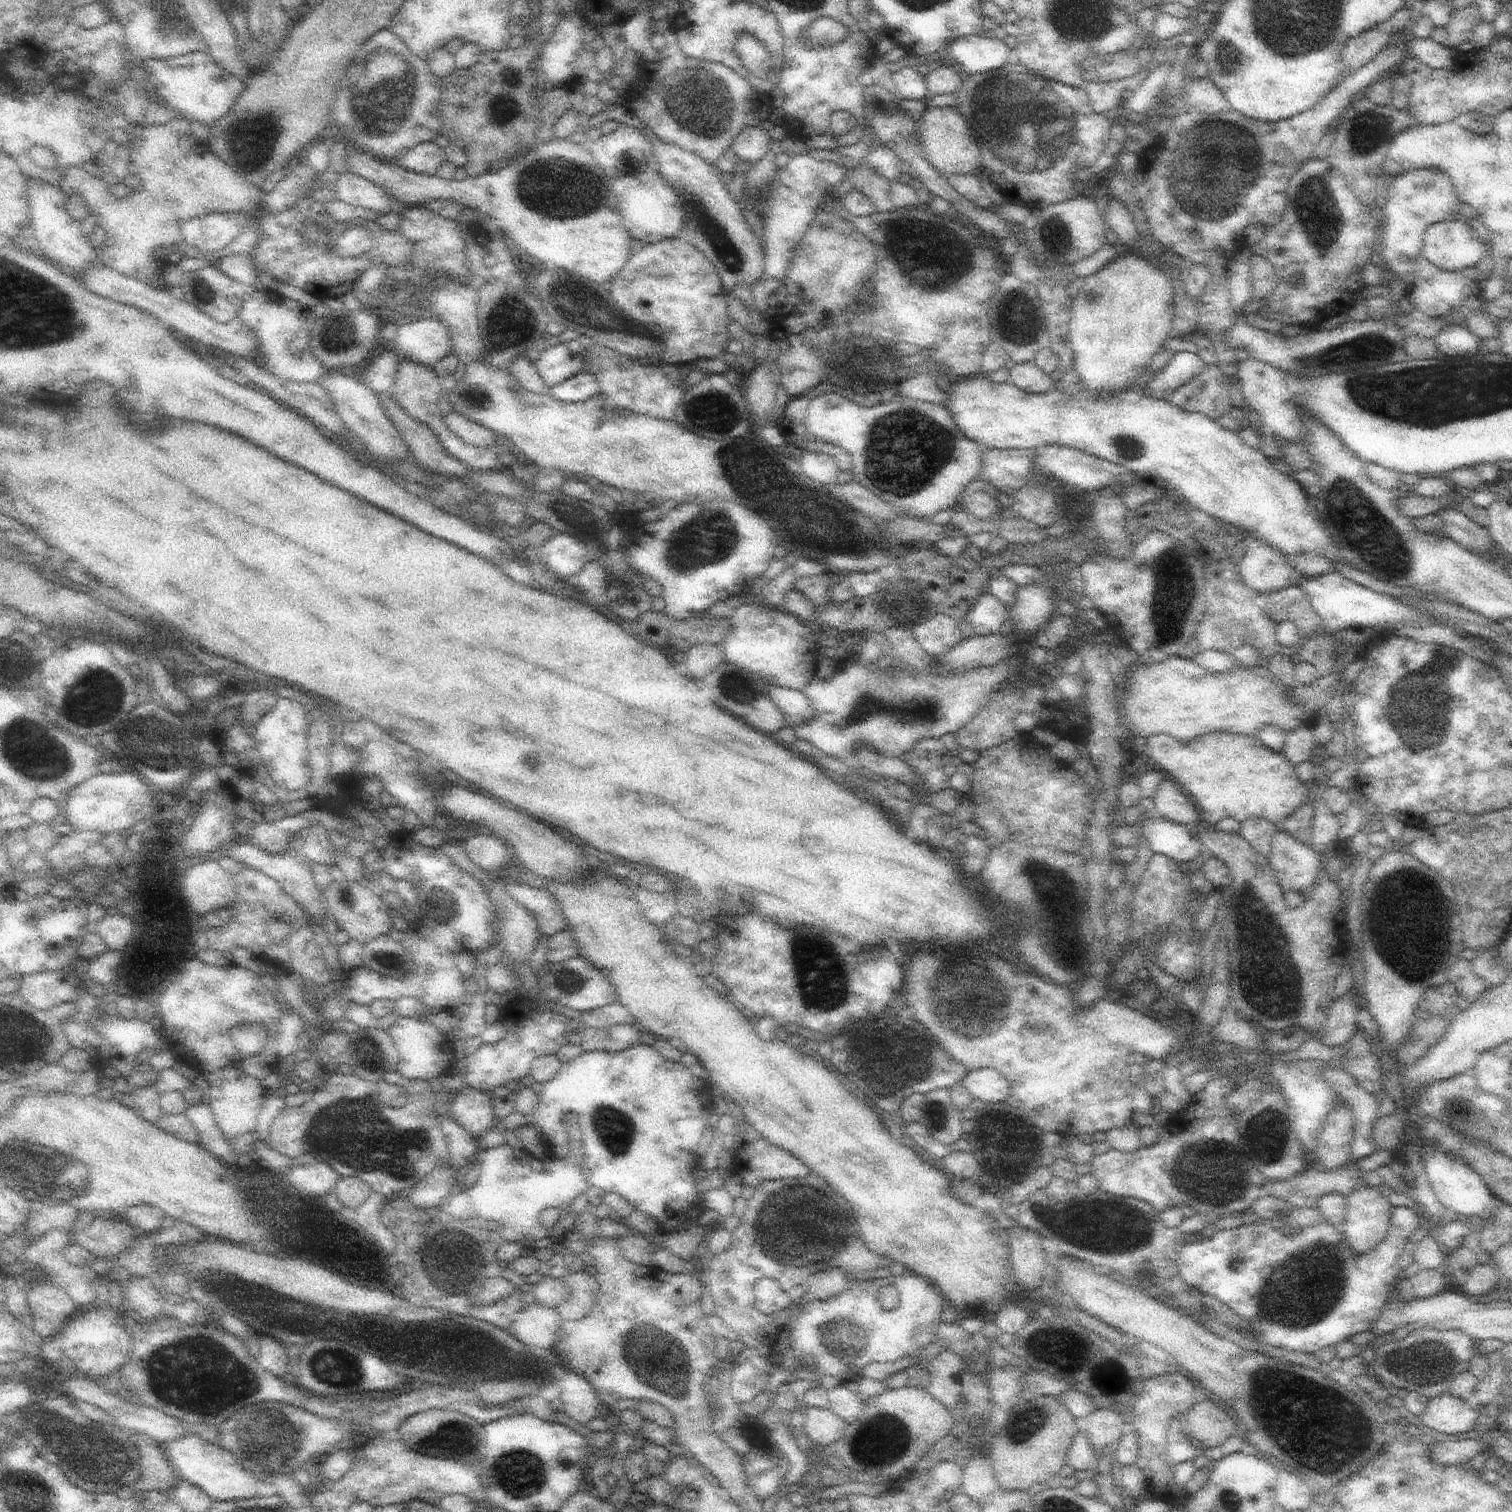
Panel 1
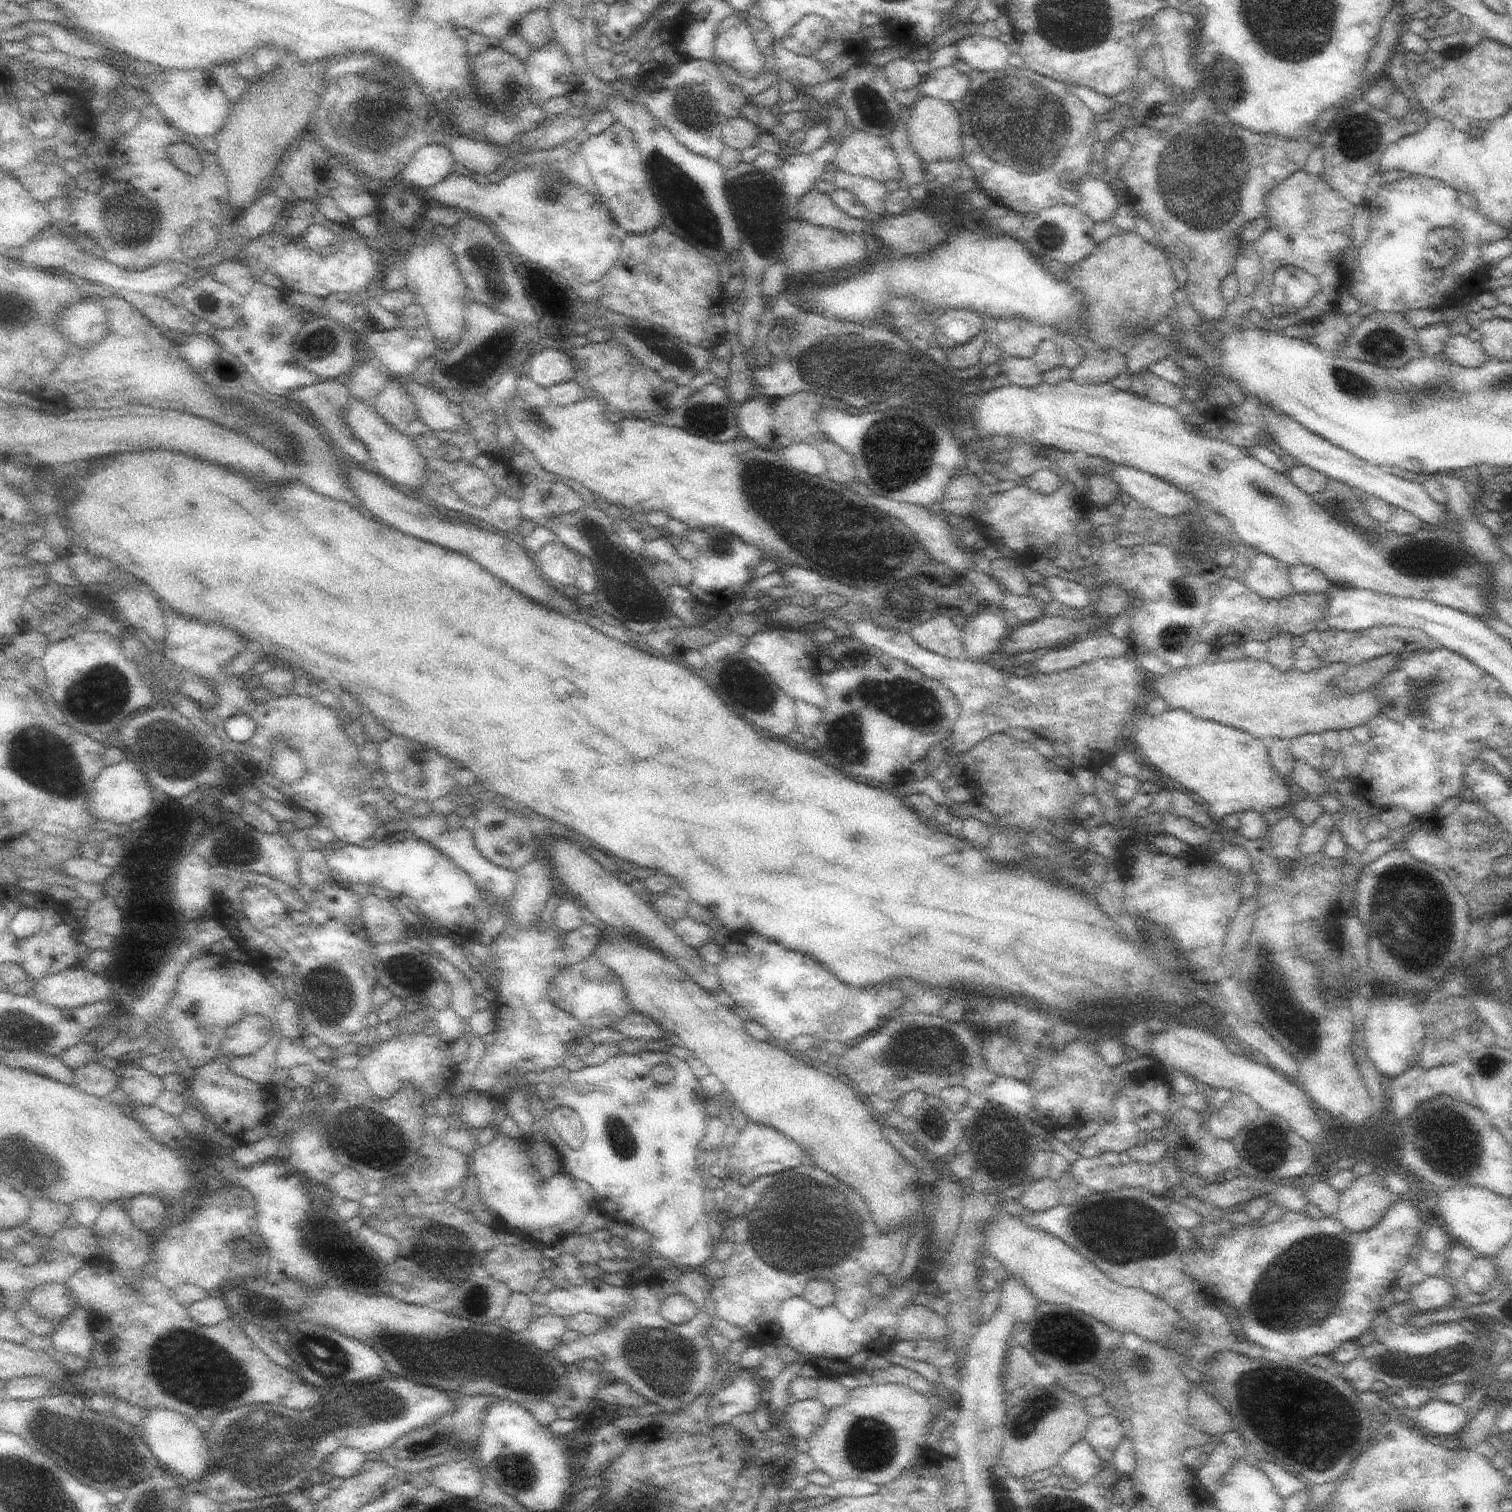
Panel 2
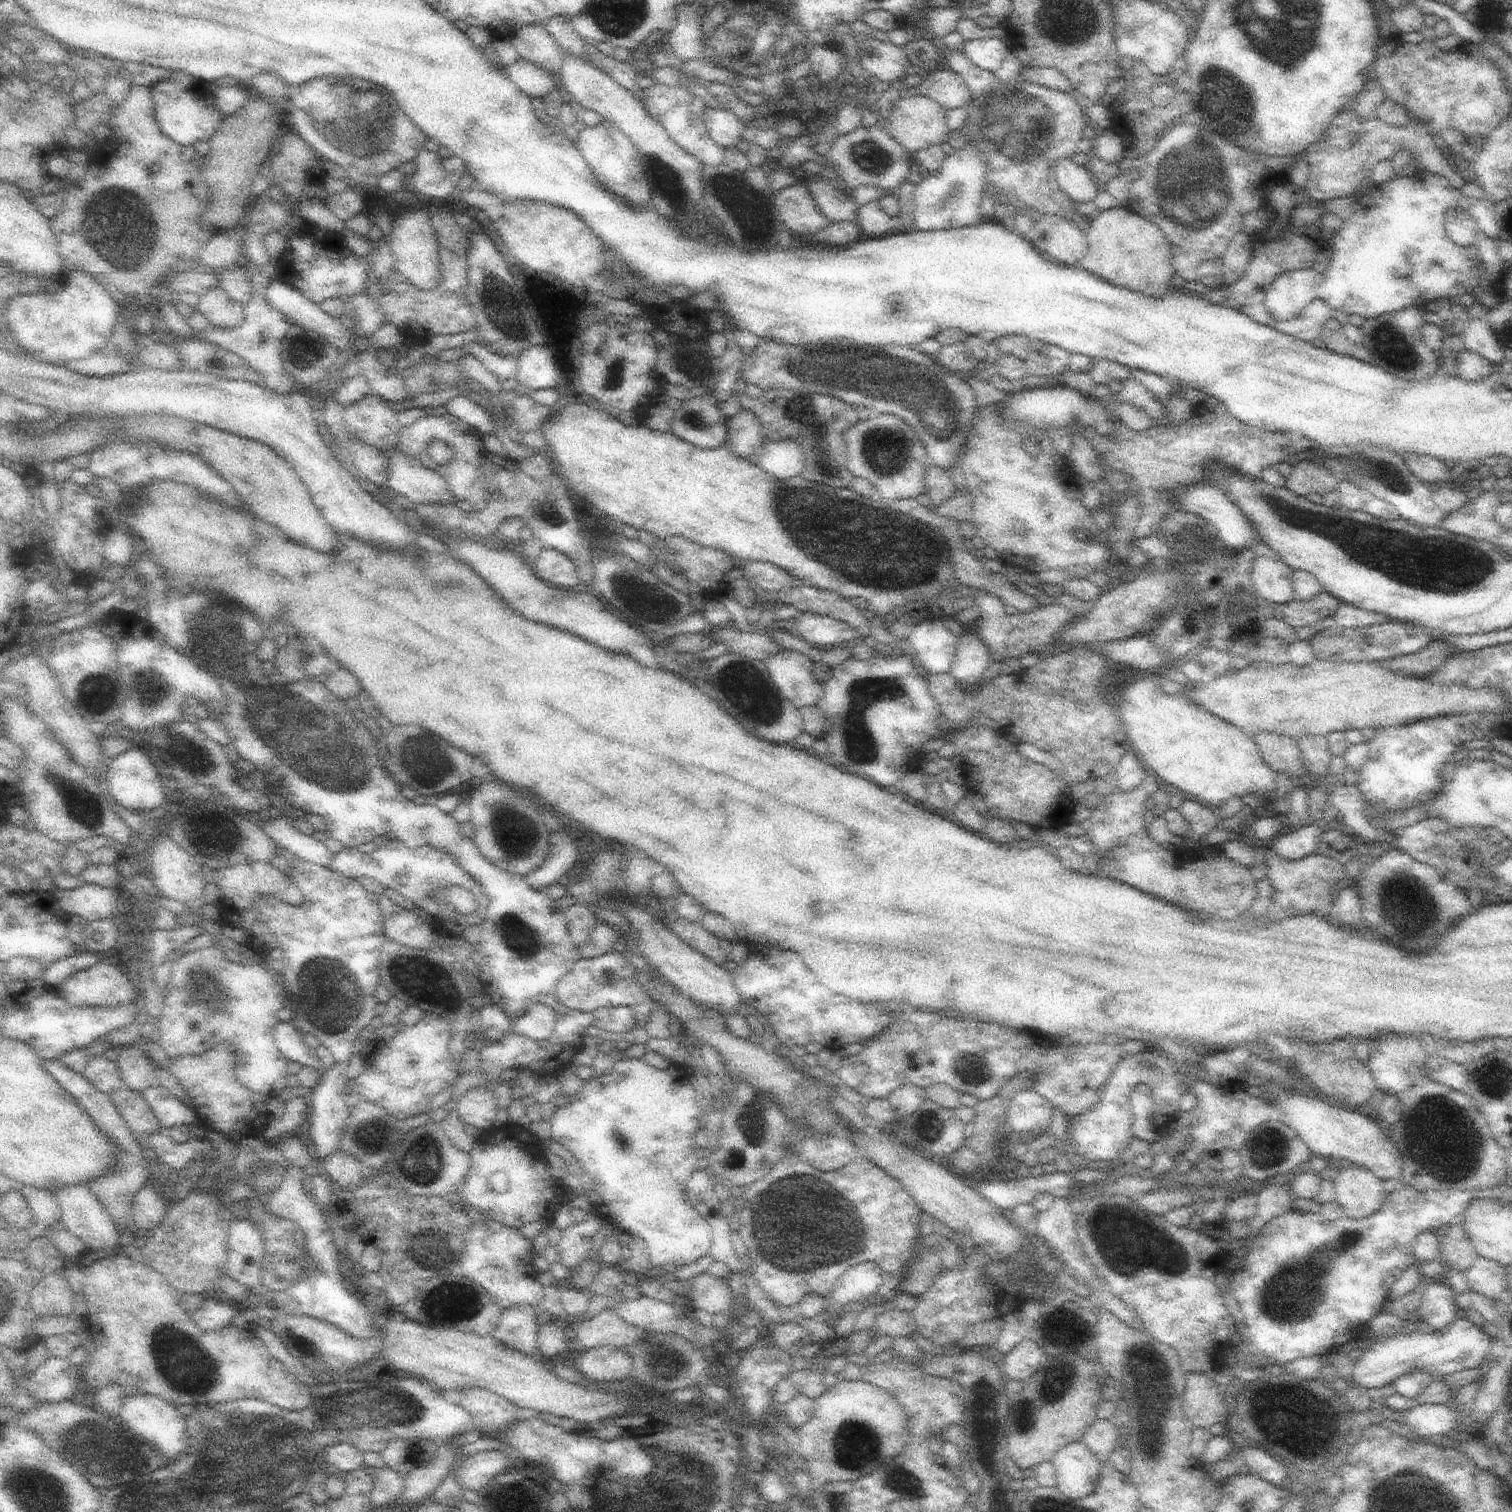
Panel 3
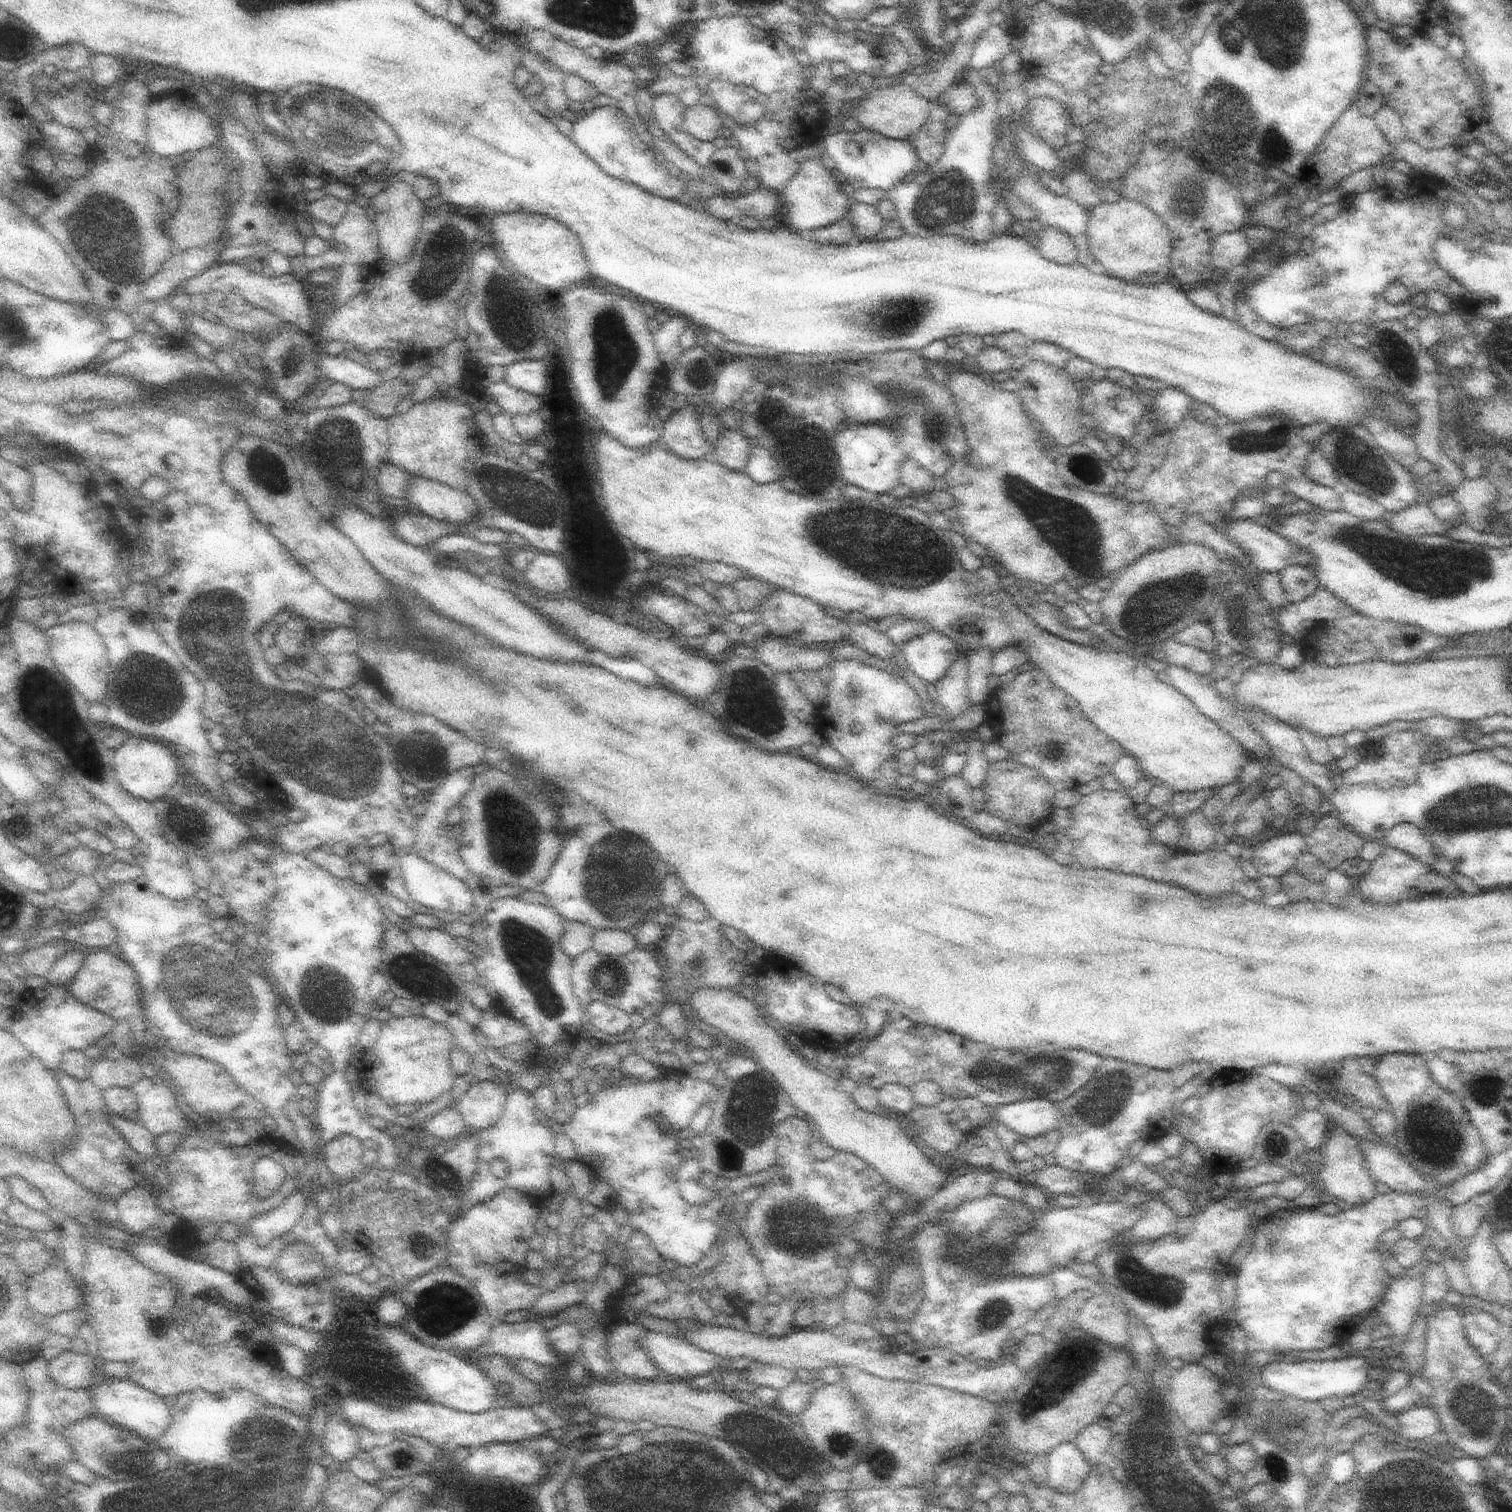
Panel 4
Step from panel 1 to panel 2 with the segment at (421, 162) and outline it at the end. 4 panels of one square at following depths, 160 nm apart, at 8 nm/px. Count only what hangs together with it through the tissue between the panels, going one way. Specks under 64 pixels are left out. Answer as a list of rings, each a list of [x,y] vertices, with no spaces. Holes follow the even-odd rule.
[[[430,144],[418,150],[399,175],[399,183],[418,191],[430,190],[459,170],[447,146]]]

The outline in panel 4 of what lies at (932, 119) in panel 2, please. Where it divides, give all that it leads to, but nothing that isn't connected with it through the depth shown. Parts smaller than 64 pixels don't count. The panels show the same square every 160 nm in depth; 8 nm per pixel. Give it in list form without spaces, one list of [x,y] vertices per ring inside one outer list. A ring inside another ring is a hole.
[[[905,83],[882,85],[856,102],[859,109],[854,118],[860,122],[860,127],[891,139],[913,139],[930,118],[931,102]]]

